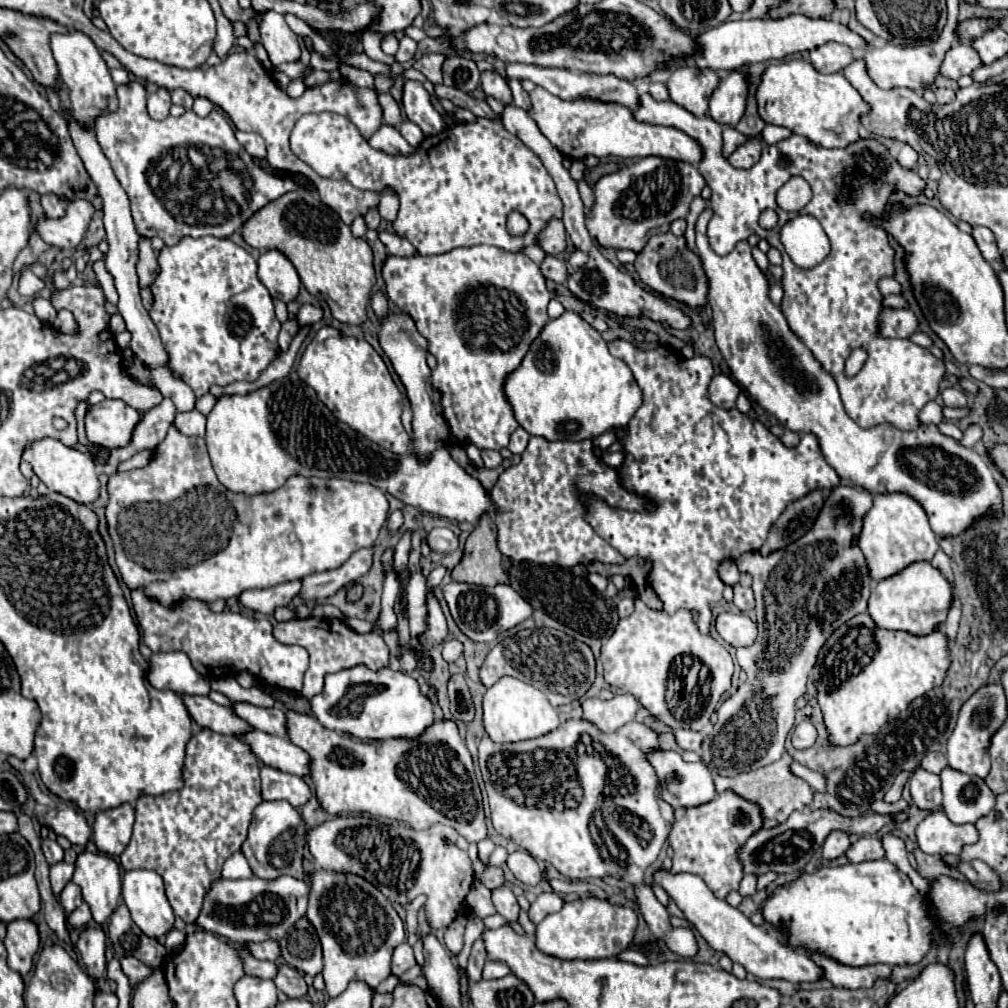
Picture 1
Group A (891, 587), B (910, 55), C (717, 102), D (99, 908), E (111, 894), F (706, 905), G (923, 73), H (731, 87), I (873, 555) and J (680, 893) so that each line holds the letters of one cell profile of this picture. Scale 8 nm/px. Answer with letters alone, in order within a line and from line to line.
A
B G
C H
D E
F J
I

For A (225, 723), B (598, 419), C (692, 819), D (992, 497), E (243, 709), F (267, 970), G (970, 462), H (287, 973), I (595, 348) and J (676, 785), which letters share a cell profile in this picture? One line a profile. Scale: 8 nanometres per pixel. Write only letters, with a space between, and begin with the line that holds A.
A
B I
C
D G
E
F
H
J

